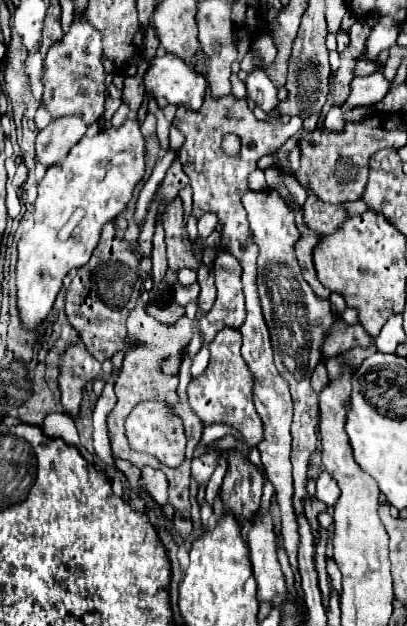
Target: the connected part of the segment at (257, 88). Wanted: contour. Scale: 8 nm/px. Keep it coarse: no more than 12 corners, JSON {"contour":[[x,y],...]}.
{"contour":[[262,69],[248,73],[248,97],[264,113],[278,107],[274,83]]}

